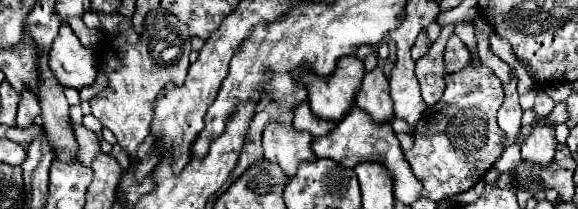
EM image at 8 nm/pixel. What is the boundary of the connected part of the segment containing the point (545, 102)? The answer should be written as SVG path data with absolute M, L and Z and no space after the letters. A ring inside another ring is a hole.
M539 90L539 92L537 92L537 98L535 98L535 112L537 112L537 120L539 120L539 118L543 118L543 116L547 116L547 114L553 110L553 106L555 106L553 98L551 98L545 90Z

